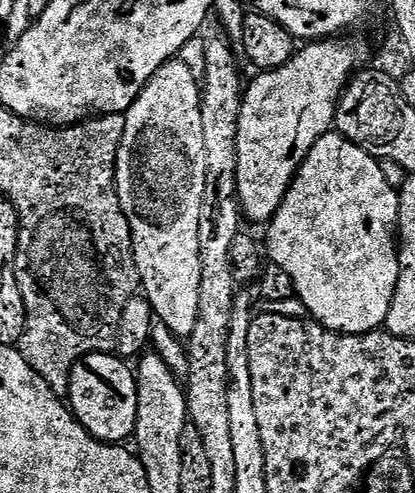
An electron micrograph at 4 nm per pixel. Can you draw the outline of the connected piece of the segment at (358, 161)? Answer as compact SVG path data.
M312 155L303 162L299 169L299 176L291 184L291 190L287 193L279 212L275 214L275 220L270 222L271 229L271 257L270 260L278 265L289 275L289 279L295 284L298 300L303 302L308 314L318 324L335 333L345 333L348 337L360 337L366 333L374 333L382 330L387 323L387 316L393 307L393 299L399 282L399 251L397 248L397 234L399 231L399 189L385 181L379 162L374 157L355 155L359 157L319 157Z

